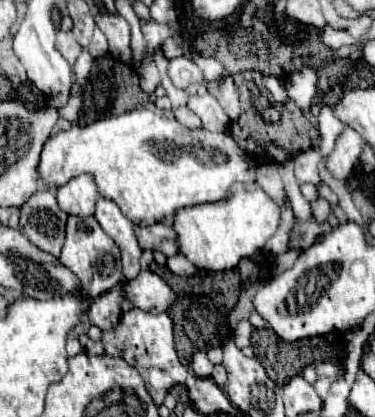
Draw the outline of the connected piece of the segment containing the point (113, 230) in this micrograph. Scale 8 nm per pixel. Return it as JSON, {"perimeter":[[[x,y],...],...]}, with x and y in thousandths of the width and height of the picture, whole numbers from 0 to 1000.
{"perimeter":[[[264,475],[253,523],[269,537],[269,547],[307,576],[323,604],[328,657],[339,671],[352,671],[371,657],[373,614],[379,600],[360,566],[360,542],[344,532],[344,523],[328,518],[317,494],[301,480]]]}

